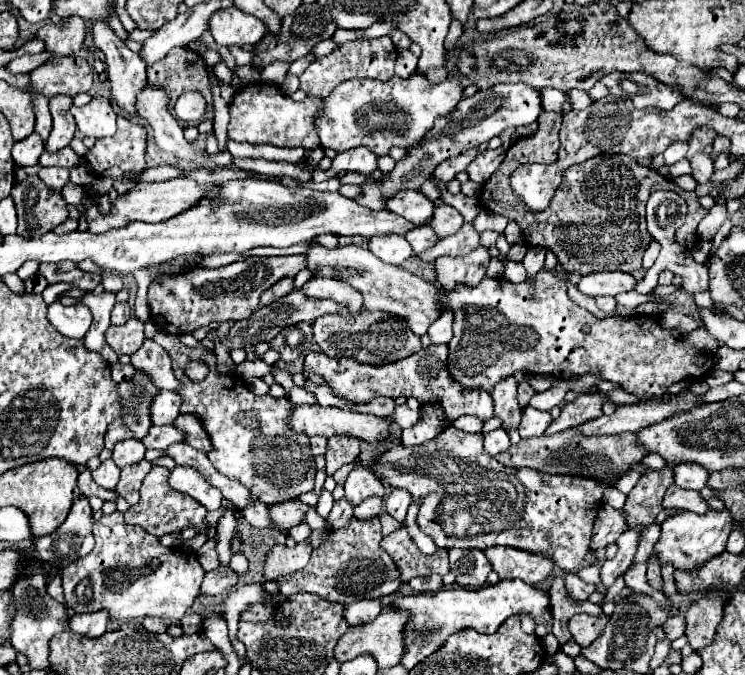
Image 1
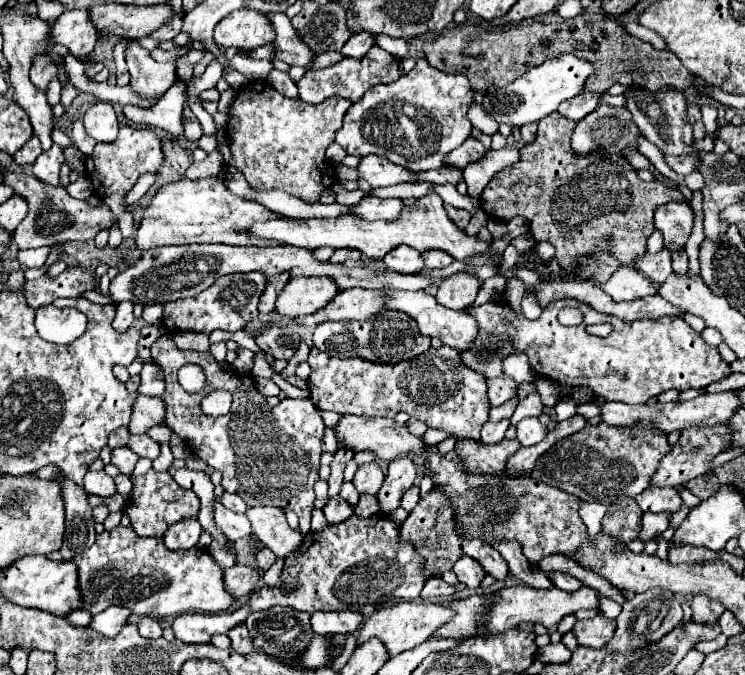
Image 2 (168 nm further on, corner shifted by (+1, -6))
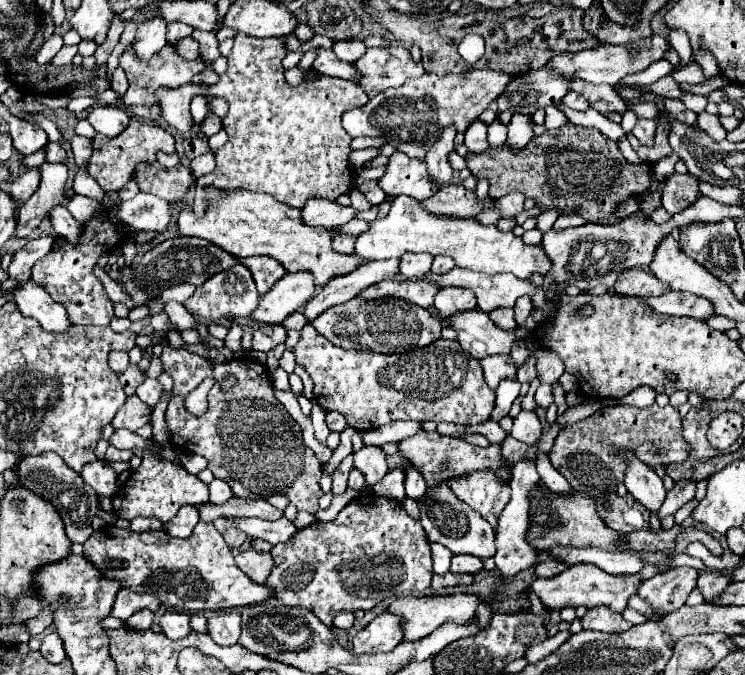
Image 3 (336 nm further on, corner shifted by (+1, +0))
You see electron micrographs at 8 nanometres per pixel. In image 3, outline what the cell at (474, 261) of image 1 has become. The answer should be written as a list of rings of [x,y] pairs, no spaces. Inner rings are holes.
[[[441,288],[435,296],[435,308],[439,310],[439,318],[441,320],[449,320],[453,314],[463,312],[463,310],[475,310],[477,308],[477,300],[473,296],[473,292],[469,292],[467,288]]]

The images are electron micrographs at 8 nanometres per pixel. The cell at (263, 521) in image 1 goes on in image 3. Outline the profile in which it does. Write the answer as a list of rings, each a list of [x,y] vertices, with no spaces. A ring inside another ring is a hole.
[[[213,480],[211,484],[209,484],[209,502],[211,504],[225,504],[225,500],[229,500],[233,496],[233,492],[231,492],[231,488],[229,488],[229,484],[225,484],[225,482],[221,482],[221,480]]]

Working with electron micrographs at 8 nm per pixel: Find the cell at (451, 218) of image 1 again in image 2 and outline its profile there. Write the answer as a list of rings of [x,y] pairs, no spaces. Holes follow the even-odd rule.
[[[445,204],[445,212],[451,216],[451,220],[453,220],[453,222],[455,222],[455,224],[457,224],[461,230],[467,226],[467,222],[469,222],[469,216],[471,216],[467,210],[457,210],[457,208],[453,208],[453,206],[447,206],[447,204]]]

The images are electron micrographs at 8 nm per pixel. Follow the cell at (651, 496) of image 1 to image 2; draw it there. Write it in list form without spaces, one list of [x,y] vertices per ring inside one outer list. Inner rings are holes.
[[[727,422],[717,424],[713,428],[689,428],[681,432],[679,442],[669,450],[669,454],[665,454],[665,458],[661,460],[657,472],[651,478],[651,486],[655,488],[665,488],[665,486],[679,486],[685,484],[701,474],[707,472],[709,462],[721,452],[725,450],[725,446],[729,444],[729,430],[727,430]]]

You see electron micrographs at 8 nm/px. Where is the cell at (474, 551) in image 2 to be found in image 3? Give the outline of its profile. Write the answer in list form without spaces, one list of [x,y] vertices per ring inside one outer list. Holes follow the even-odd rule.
[[[437,484],[437,488],[429,488],[425,496],[417,498],[421,526],[425,528],[431,542],[439,542],[449,548],[453,554],[473,554],[477,558],[495,556],[495,530],[491,524],[465,502],[461,502],[447,484]]]

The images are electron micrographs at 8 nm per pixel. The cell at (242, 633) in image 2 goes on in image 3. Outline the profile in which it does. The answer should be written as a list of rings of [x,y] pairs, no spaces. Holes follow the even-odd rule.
[[[237,612],[207,616],[207,632],[213,642],[221,646],[237,644],[237,638],[241,634],[241,616]]]

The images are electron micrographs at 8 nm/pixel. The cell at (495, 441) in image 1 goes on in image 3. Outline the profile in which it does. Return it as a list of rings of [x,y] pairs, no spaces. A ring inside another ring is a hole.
[[[501,380],[501,384],[497,386],[497,400],[491,412],[491,420],[499,422],[503,416],[509,414],[511,404],[519,398],[519,390],[521,390],[521,384],[517,380]]]

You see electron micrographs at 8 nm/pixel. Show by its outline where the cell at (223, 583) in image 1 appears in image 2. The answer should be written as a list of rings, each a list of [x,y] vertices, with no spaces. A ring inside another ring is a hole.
[[[235,564],[225,570],[223,582],[225,582],[225,590],[229,590],[229,594],[233,594],[235,598],[243,598],[243,596],[251,594],[255,590],[255,586],[259,584],[259,572],[249,566]]]

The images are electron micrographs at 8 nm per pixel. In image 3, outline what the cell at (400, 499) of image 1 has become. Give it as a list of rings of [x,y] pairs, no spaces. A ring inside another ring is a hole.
[[[413,464],[405,466],[405,494],[407,498],[421,498],[427,490],[427,482],[421,476],[421,472],[417,472],[417,468],[413,468]]]

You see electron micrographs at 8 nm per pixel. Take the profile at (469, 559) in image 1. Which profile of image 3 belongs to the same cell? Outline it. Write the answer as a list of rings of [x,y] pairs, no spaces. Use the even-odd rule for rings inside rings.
[[[461,554],[461,556],[453,556],[451,558],[451,570],[455,574],[459,572],[467,572],[467,574],[479,574],[483,570],[483,564],[479,558],[475,556],[467,556],[467,554]]]

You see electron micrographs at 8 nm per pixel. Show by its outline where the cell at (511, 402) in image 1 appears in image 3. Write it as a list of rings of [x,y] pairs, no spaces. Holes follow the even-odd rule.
[[[507,354],[483,358],[483,360],[481,360],[481,368],[483,368],[483,372],[485,372],[487,384],[489,384],[493,390],[497,388],[497,384],[499,384],[503,378],[515,378],[515,372],[517,372],[513,360],[511,360]]]

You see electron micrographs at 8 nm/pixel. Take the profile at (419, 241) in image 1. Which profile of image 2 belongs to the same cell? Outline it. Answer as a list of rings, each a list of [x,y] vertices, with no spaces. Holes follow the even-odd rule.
[[[427,250],[425,254],[421,254],[421,258],[427,268],[445,268],[453,262],[453,258],[449,258],[449,254],[445,254],[443,250]]]

